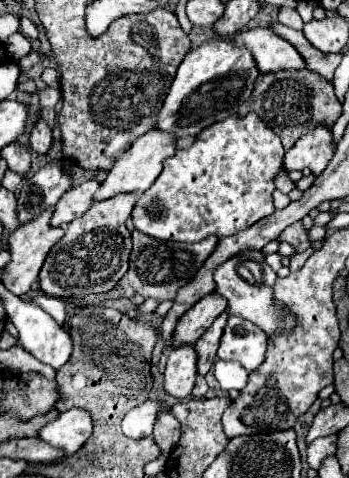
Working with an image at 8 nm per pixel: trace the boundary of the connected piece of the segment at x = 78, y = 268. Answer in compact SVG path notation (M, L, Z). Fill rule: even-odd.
M129 193L95 203L85 215L67 225L65 235L51 249L39 273L39 283L45 295L71 299L91 293L103 293L117 285L117 281L129 269L133 241L131 233L125 227L125 221L131 217L137 197L137 193Z

